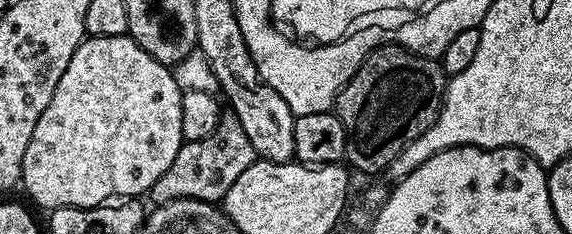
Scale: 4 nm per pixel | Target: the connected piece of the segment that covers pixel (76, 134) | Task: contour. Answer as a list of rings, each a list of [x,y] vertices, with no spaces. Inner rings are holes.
[[[129,34],[116,37],[87,37],[72,53],[64,77],[48,101],[48,109],[40,113],[32,141],[24,149],[21,186],[26,186],[30,199],[47,212],[61,207],[100,207],[119,197],[142,197],[176,161],[176,153],[184,142],[181,131],[182,96],[174,80],[173,70],[156,61]]]

